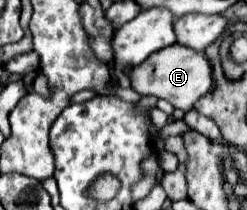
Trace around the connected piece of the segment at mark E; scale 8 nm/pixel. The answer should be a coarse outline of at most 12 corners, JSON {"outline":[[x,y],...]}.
{"outline":[[172,44],[130,74],[142,96],[188,112],[214,86],[202,50]]}

